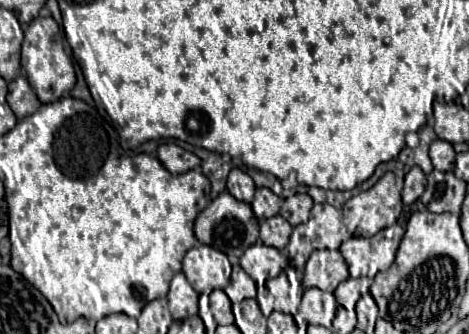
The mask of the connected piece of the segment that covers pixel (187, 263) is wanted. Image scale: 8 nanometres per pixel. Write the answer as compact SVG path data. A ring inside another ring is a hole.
M204 244L186 252L182 260L182 272L199 296L208 296L216 288L226 288L230 282L228 256Z

